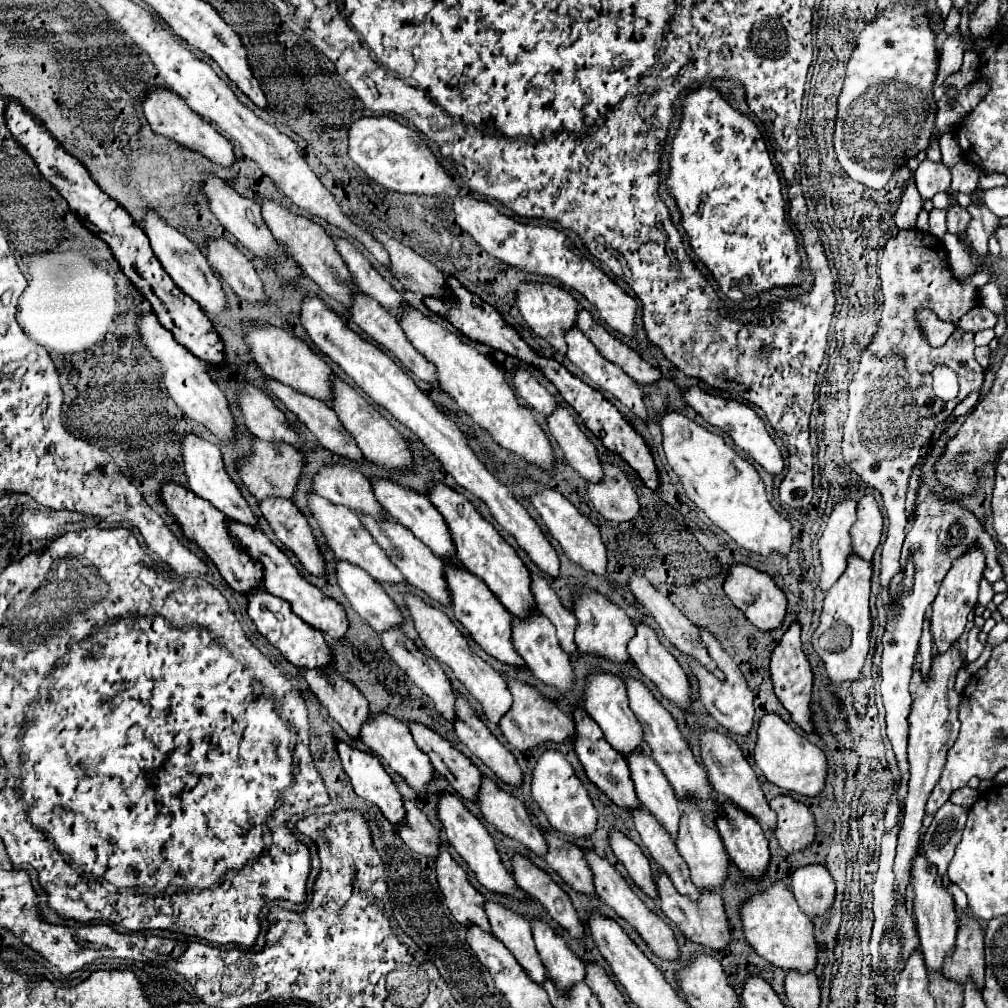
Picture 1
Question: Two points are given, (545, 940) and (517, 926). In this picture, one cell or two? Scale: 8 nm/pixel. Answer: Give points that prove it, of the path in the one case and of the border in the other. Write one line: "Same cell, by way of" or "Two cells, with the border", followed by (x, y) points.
Two cells, with the border (528, 919), (532, 930), (536, 951), (538, 952), (538, 955), (540, 956), (540, 959), (542, 960), (544, 967), (547, 969), (547, 978)

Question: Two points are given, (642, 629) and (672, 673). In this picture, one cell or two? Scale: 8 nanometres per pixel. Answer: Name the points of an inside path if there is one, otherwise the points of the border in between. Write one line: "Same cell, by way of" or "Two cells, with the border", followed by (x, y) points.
Same cell, by way of (666, 664)

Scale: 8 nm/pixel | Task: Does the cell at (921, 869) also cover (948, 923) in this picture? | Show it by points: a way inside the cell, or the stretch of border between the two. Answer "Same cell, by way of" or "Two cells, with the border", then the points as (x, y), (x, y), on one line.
Same cell, by way of (933, 891)

